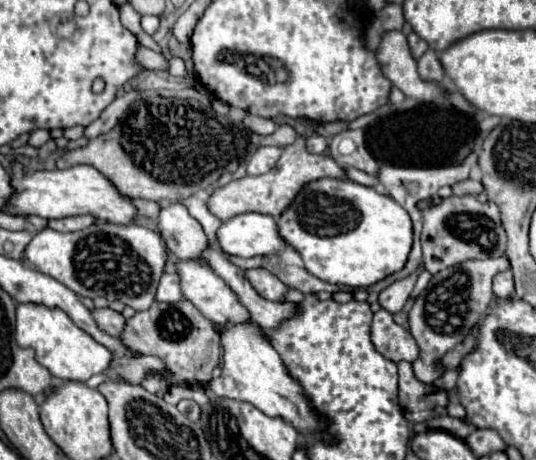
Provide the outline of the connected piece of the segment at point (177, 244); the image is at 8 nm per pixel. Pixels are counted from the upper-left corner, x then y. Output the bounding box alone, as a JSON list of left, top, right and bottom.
[159,203,209,261]

